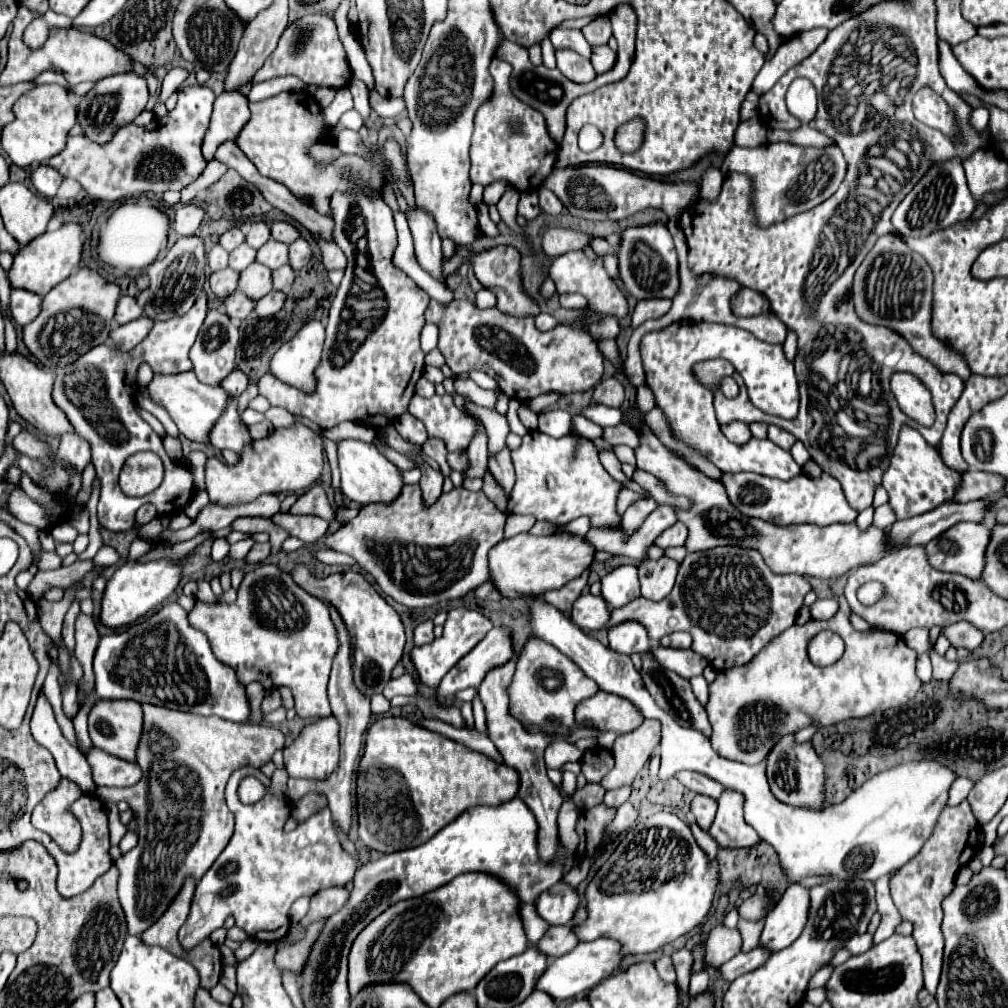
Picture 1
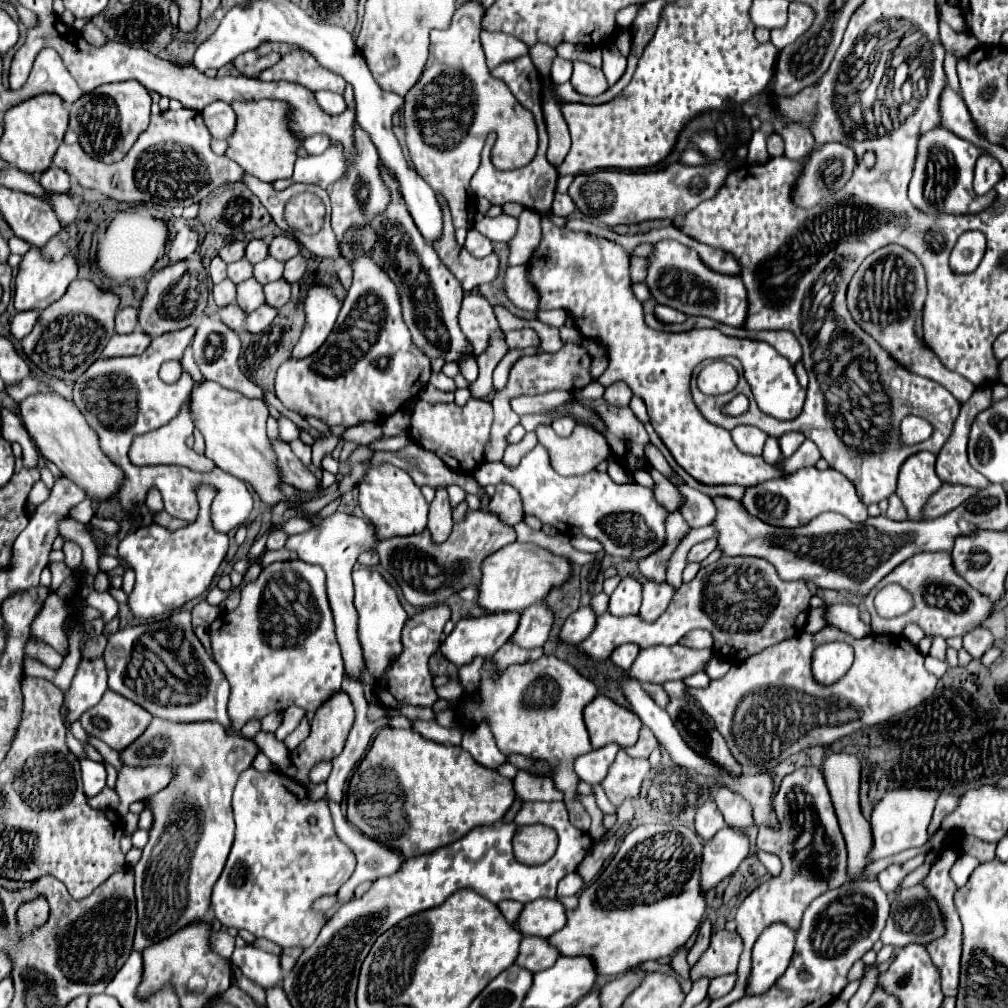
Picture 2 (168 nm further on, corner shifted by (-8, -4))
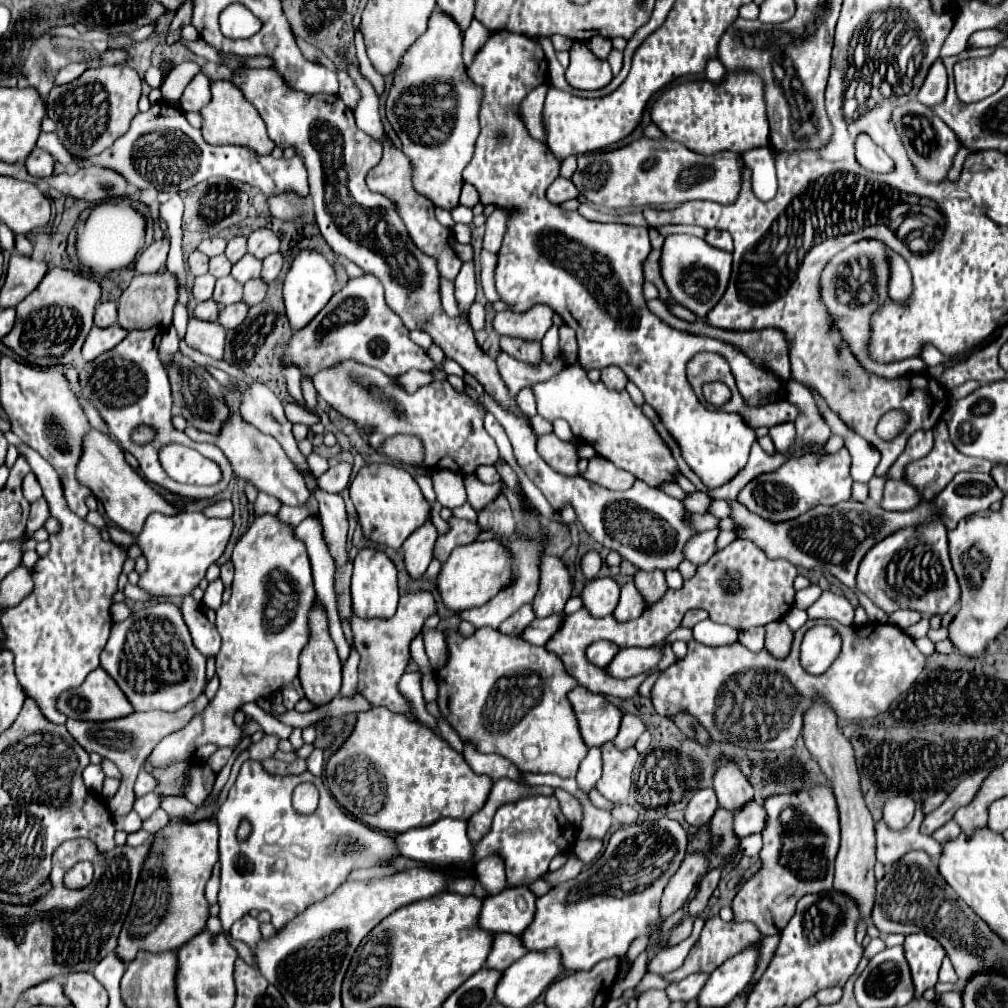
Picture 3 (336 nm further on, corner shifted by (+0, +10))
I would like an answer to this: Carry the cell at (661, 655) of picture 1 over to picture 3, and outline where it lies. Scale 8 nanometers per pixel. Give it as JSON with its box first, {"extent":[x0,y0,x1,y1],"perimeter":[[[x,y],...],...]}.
{"extent":[606,646,660,678],"perimeter":[[[660,646],[650,648],[622,648],[606,666],[606,674],[612,678],[632,678],[654,668],[660,660]]]}

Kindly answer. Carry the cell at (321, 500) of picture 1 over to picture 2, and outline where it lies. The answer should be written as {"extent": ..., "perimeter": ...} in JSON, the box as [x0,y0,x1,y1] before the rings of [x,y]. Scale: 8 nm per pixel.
{"extent":[312,426,347,470],"perimeter":[[[328,426],[332,432],[330,438],[318,438],[314,440],[312,445],[312,464],[318,468],[318,470],[324,470],[322,468],[322,459],[326,453],[331,453],[336,445],[339,443],[339,437],[347,429],[345,426]]]}

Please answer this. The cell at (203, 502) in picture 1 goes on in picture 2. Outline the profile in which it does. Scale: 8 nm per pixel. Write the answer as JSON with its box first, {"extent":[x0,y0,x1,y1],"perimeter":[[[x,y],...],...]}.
{"extent":[118,486,228,618],"perimeter":[[[200,486],[200,514],[198,520],[186,528],[170,532],[164,526],[148,524],[130,532],[118,544],[118,556],[136,572],[134,590],[128,594],[128,608],[136,618],[154,618],[172,614],[188,600],[204,594],[228,550],[228,536],[220,534],[210,524],[210,504],[214,490]]]}

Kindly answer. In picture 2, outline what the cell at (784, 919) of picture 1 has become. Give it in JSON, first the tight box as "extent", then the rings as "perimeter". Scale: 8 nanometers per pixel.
{"extent":[748,924,796,994],"perimeter":[[[772,924],[768,926],[760,938],[754,944],[752,950],[752,976],[748,982],[748,994],[760,994],[764,990],[768,990],[780,976],[782,972],[788,968],[792,952],[794,952],[794,944],[796,944],[796,928],[788,928],[786,924]]]}

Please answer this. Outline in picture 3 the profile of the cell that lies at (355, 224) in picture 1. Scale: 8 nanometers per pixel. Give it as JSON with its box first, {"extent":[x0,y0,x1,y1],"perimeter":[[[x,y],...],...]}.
{"extent":[284,274,434,376],"perimeter":[[[372,274],[350,280],[340,292],[330,298],[330,302],[316,314],[316,318],[308,326],[292,334],[286,346],[284,366],[294,364],[304,374],[314,376],[318,370],[332,368],[336,362],[348,358],[354,358],[360,364],[378,368],[392,376],[406,374],[410,368],[422,372],[434,370],[432,358],[426,354],[426,350],[410,340],[408,328],[400,322],[400,316],[396,316],[388,308],[382,282]]]}

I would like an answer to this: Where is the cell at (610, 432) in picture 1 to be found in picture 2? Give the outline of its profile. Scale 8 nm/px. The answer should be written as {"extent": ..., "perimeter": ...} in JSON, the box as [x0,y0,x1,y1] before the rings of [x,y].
{"extent":[644,444,672,476],"perimeter":[[[648,444],[648,448],[644,448],[644,452],[648,452],[648,462],[650,466],[654,466],[656,470],[660,470],[664,476],[670,476],[672,474],[672,468],[668,466],[668,462],[664,460],[662,452],[654,446],[654,444]]]}

